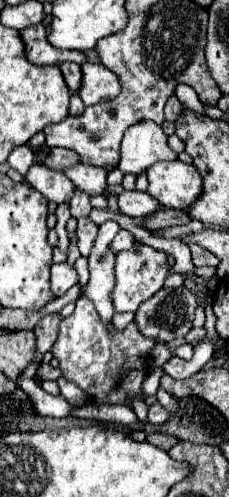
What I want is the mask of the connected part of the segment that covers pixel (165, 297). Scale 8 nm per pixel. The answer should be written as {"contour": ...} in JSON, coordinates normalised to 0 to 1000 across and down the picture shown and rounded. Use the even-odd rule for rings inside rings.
{"contour":[[[716,579],[681,588],[655,604],[620,608],[585,648],[638,680],[681,688],[742,688],[795,680],[838,660],[856,624],[856,600],[830,584],[795,579]]]}

